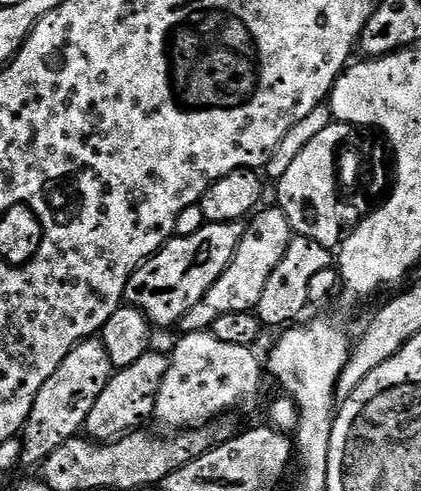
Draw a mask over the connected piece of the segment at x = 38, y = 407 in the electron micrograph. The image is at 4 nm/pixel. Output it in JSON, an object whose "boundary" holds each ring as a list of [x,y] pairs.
{"boundary":[[[95,338],[87,339],[73,347],[62,359],[62,364],[47,379],[35,397],[30,416],[20,434],[19,464],[35,468],[43,463],[59,445],[75,438],[82,430],[90,409],[112,375],[104,347]]]}

